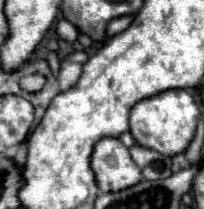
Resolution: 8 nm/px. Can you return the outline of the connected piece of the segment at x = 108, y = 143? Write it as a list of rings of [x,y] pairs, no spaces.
[[[103,138],[97,142],[91,156],[91,168],[101,192],[119,192],[143,180],[141,170],[131,160],[129,148],[117,138]]]

